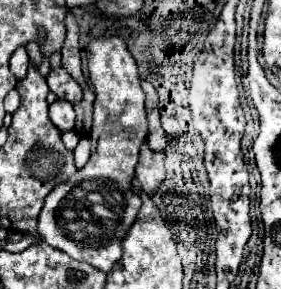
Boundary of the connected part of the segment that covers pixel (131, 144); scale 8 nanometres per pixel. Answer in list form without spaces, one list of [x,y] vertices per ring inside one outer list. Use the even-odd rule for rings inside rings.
[[[98,38],[90,42],[88,48],[88,70],[90,82],[94,86],[94,126],[90,132],[92,154],[84,168],[80,168],[74,176],[70,176],[64,184],[58,184],[44,202],[44,208],[38,216],[38,234],[46,244],[66,252],[74,260],[82,260],[92,264],[98,270],[110,272],[112,266],[122,256],[122,238],[130,232],[132,222],[140,210],[140,198],[132,192],[134,170],[138,164],[140,146],[146,142],[148,122],[144,112],[144,92],[140,88],[138,68],[132,54],[126,50],[126,44],[120,38]]]

